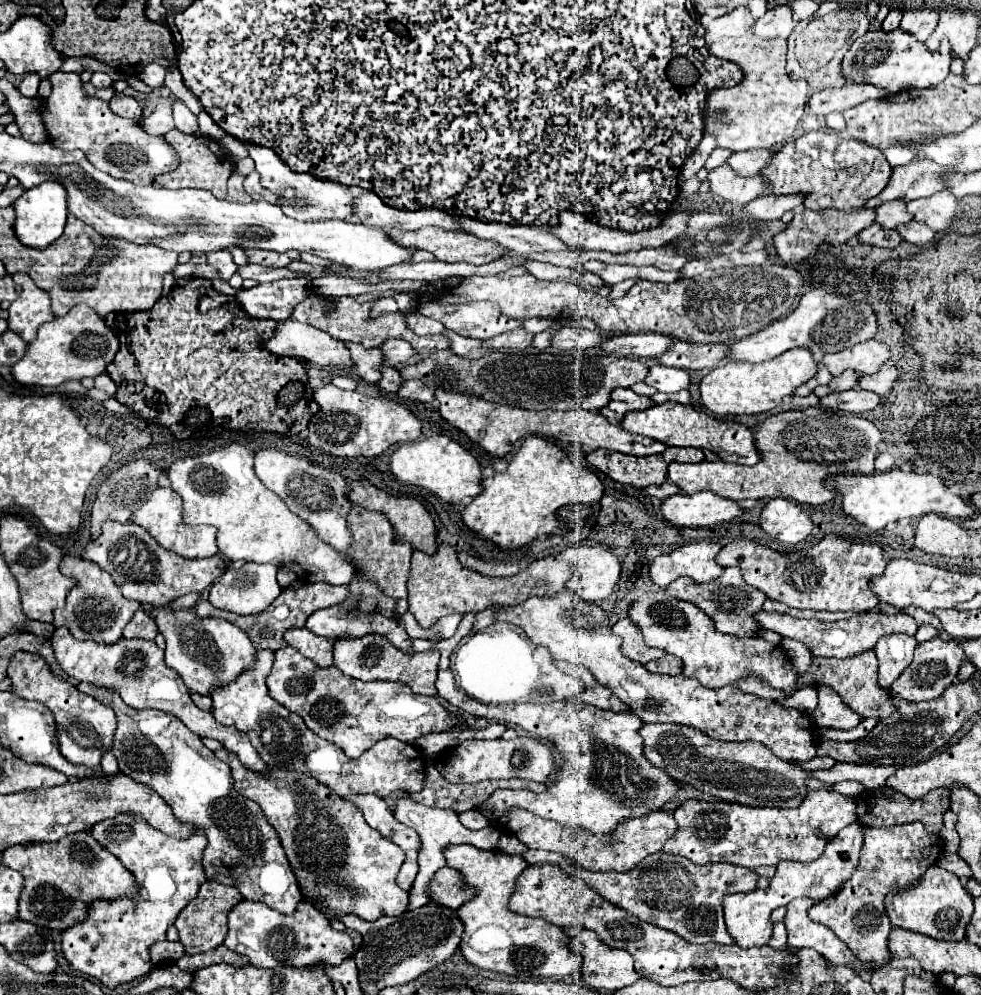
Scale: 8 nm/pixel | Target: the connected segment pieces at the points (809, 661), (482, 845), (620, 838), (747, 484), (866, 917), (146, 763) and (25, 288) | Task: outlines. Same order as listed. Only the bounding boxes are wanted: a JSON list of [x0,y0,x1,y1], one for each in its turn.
[[783,639,813,675],[395,797,501,909],[505,807,677,871],[667,407,879,505],[809,821,941,971],[77,683,303,915],[7,273,53,343]]

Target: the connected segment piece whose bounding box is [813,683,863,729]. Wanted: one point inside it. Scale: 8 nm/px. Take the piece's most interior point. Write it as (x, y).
(831, 712)

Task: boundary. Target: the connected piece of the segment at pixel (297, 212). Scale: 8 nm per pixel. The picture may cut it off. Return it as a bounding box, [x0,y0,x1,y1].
[247,143,351,221]

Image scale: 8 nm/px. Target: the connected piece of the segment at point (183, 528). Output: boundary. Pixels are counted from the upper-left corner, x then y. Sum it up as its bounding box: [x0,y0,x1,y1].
[129,487,219,559]

